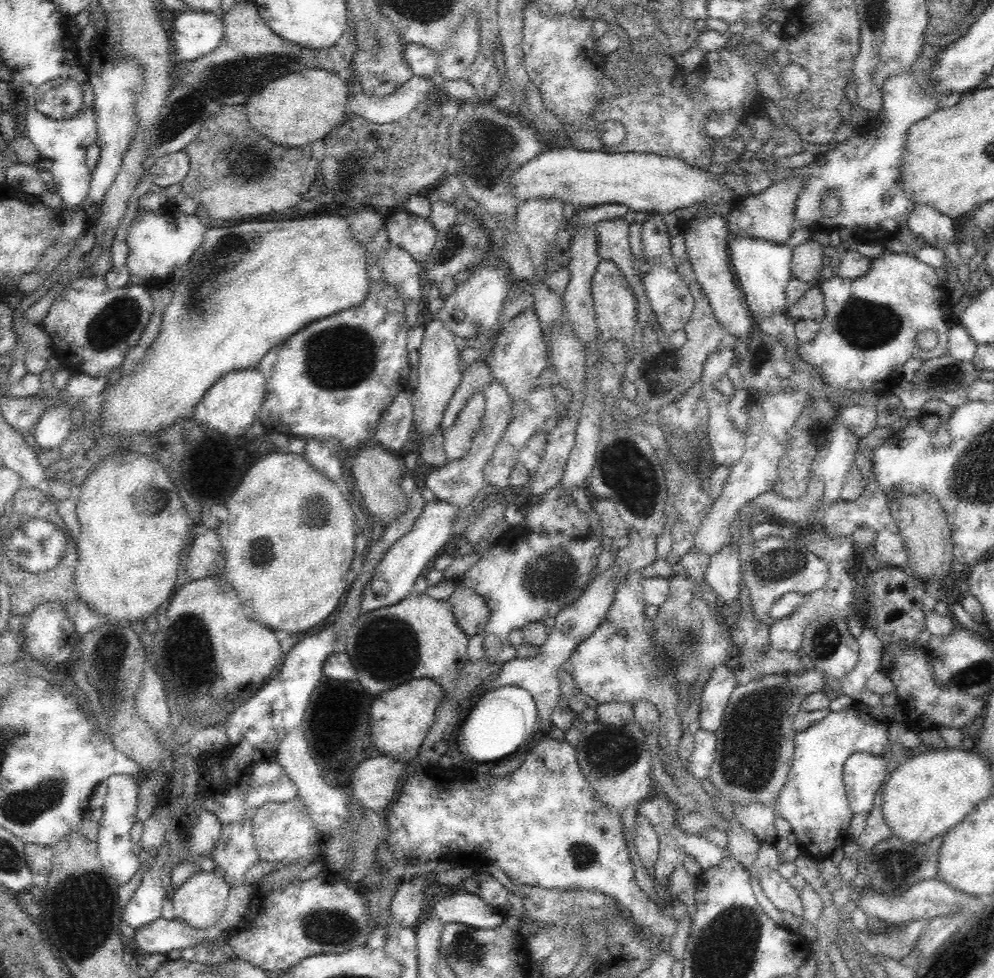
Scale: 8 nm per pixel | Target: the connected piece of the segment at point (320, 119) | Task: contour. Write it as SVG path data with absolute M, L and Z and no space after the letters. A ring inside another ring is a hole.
M318 68L294 72L270 82L262 92L250 96L245 104L248 122L272 142L282 146L306 146L333 134L335 128L347 119L345 110L349 93L346 82L334 72Z

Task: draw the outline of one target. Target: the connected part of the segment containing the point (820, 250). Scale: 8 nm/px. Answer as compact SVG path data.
M813 237L798 244L791 258L791 277L810 286L818 286L821 282L822 266L827 264L824 248L825 246Z

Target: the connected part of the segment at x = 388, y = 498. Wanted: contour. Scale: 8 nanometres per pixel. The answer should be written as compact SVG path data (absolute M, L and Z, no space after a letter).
M380 444L364 446L352 460L352 476L356 480L358 490L362 492L360 496L364 496L364 502L372 512L370 518L374 516L374 520L379 521L384 526L405 512L409 503L409 498L406 497L406 493L402 491L401 487L404 475L400 473L400 466L398 458L395 458L388 449Z

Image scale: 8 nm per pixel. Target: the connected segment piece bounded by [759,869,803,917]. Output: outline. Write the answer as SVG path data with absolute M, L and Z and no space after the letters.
M777 870L762 871L759 875L762 890L770 902L780 911L788 911L800 917L803 911L803 902L799 893L788 883Z

